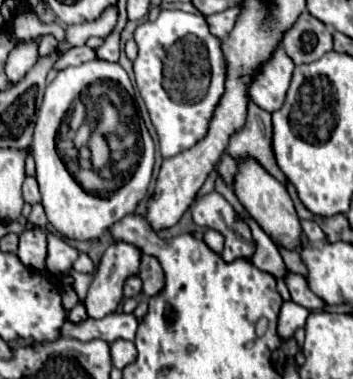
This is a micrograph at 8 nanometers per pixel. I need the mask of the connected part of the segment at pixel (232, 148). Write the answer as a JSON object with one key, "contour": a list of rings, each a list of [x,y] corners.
{"contour":[[[253,101],[247,103],[247,119],[245,119],[245,127],[241,131],[235,131],[229,139],[229,155],[233,159],[239,157],[253,157],[257,159],[275,179],[279,179],[297,209],[297,215],[307,219],[313,217],[311,211],[301,203],[295,187],[289,183],[289,179],[285,177],[285,173],[279,169],[277,161],[275,161],[275,153],[273,153],[273,123],[271,123],[271,115],[267,111],[261,111],[261,107],[257,107]]]}

